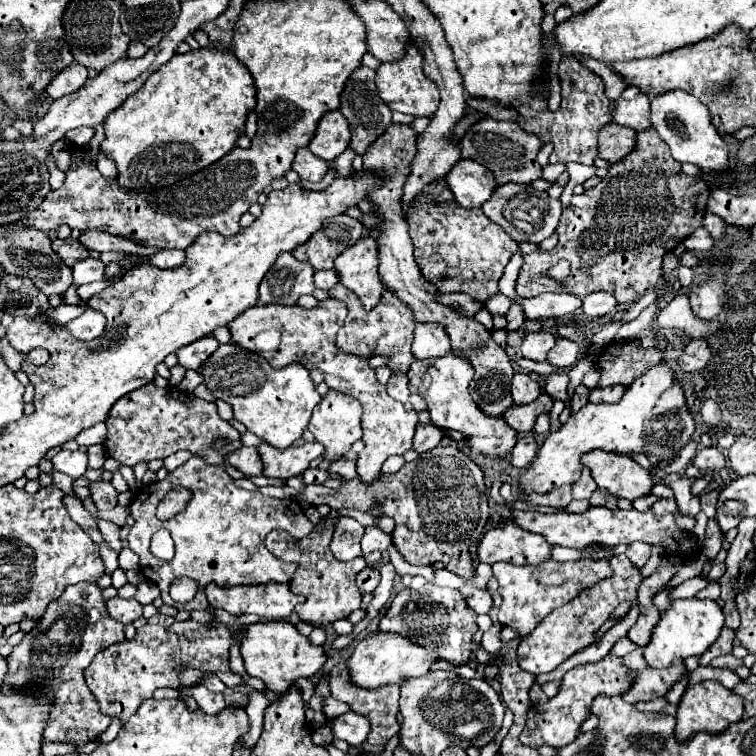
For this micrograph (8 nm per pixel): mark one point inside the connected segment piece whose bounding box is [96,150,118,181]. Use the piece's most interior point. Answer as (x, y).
(106, 166)

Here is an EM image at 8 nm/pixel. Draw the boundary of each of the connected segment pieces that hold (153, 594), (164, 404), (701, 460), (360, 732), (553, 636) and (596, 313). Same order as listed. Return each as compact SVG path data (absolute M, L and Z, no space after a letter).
M143 580L143 582L137 586L135 600L141 602L141 604L151 604L155 598L159 598L159 588L157 588L157 584L151 582L151 580Z
M153 382L119 398L119 404L111 408L105 424L107 424L105 448L109 456L113 456L123 466L135 466L139 462L167 458L179 450L189 450L191 454L199 454L207 460L207 464L225 465L227 454L215 452L211 448L211 442L219 436L231 440L231 444L223 448L229 454L241 448L241 440L239 440L241 434L217 414L213 402L195 398L191 392L187 394L181 392L179 388L171 388L171 386L157 388Z
M709 446L709 448L701 448L695 454L693 466L697 466L699 472L719 472L719 470L727 468L727 460L719 448Z
M347 712L333 720L333 736L349 742L353 748L361 748L365 744L369 730L369 720L357 712Z
M625 554L611 556L609 562L613 566L611 578L605 578L591 588L585 588L569 604L555 608L529 636L521 638L517 648L517 664L521 670L535 676L555 670L571 654L595 642L595 636L593 636L595 630L609 618L609 614L621 602L633 602L633 604L637 602L637 590L647 576L643 576L641 568L637 568Z
M593 292L589 294L585 300L583 300L583 314L589 316L589 318L599 318L599 316L605 316L609 312L613 312L617 306L617 300L607 294L607 292Z

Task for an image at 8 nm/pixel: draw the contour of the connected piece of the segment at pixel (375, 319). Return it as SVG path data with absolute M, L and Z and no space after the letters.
M335 284L335 288L329 290L329 296L345 302L349 308L347 320L337 334L337 348L341 352L355 354L359 358L383 356L383 358L387 358L387 366L393 372L405 374L409 370L409 364L413 362L411 342L413 342L415 320L413 320L413 312L407 308L407 304L403 304L403 300L399 300L399 296L395 296L395 292L385 288L379 304L369 312L363 308L361 300L353 292L349 292L343 284Z

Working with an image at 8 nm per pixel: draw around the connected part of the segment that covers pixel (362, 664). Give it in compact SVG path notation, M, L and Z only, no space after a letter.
M379 634L379 636L365 636L347 660L349 682L357 688L375 690L387 684L403 684L409 678L419 678L429 672L431 664L437 660L437 652L427 652L425 648L413 644L407 638L393 636L393 634Z

